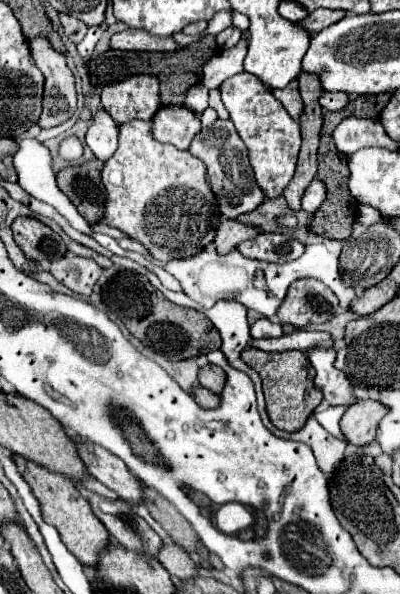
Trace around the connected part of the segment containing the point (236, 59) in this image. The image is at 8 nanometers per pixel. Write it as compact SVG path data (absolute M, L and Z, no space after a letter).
M239 40L237 46L233 46L231 50L223 50L221 54L209 58L203 66L203 80L201 84L211 90L211 88L219 88L223 80L227 80L229 76L235 76L239 72L243 72L243 58L247 54L247 40Z

